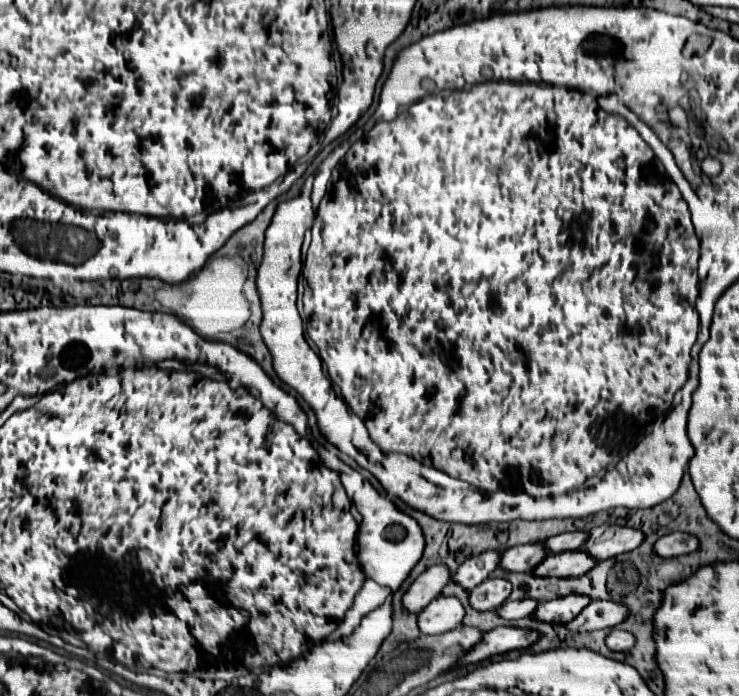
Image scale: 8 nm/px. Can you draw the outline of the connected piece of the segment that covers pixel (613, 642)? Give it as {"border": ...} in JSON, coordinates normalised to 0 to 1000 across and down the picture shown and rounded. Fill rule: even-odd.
{"border":[[[829,904],[819,918],[819,924],[827,935],[851,935],[859,927],[857,921],[859,921],[857,912],[848,907],[840,907],[840,904]]]}

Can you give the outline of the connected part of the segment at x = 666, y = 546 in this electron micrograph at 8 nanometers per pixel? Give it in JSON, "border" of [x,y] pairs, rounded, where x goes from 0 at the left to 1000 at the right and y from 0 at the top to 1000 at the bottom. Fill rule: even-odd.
{"border":[[[905,766],[889,774],[889,780],[884,783],[884,795],[905,803],[905,800],[919,800],[919,797],[930,797],[932,792],[940,792],[940,786],[946,786],[946,780],[940,780],[940,772],[932,766]]]}

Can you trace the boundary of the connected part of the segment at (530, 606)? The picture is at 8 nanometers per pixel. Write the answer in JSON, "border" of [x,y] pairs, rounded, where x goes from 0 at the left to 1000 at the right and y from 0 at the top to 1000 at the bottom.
{"border":[[[708,861],[708,864],[683,864],[675,875],[673,875],[673,884],[678,889],[705,889],[705,886],[713,886],[719,884],[719,878],[724,878],[727,866],[719,864],[719,861]]]}

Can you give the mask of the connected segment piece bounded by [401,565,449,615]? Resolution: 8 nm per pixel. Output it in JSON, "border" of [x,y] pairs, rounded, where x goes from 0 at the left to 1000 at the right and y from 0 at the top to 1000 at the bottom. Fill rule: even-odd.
{"border":[[[594,812],[581,815],[572,826],[567,826],[556,843],[548,849],[543,866],[551,881],[570,881],[608,838],[608,818],[599,818]]]}

